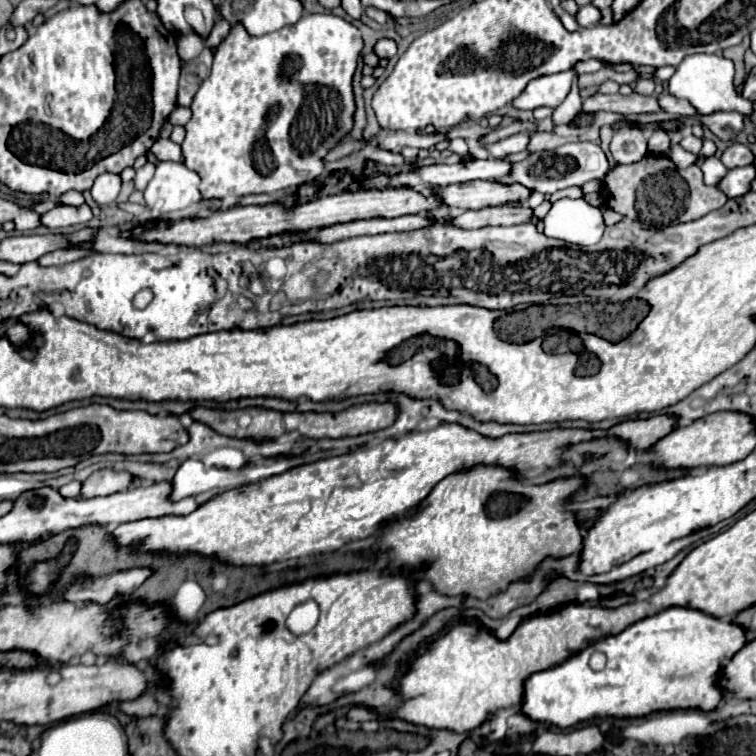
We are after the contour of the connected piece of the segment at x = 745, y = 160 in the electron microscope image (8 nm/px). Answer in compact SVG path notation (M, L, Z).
M733 144L729 146L723 156L721 156L723 164L727 168L735 168L735 166L749 166L751 164L751 150L743 144Z

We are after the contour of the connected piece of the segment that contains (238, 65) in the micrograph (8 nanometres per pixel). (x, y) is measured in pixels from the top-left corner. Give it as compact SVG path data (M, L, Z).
M305 14L303 20L299 20L293 26L283 26L275 32L263 34L263 36L251 36L243 24L231 24L231 30L227 34L227 38L217 46L215 56L213 56L213 68L211 74L203 80L203 84L199 86L193 102L191 102L191 120L185 124L185 140L181 144L183 148L183 158L185 158L185 166L193 172L197 172L201 176L201 184L199 190L203 194L203 198L225 198L227 194L235 194L235 196L247 196L247 194L281 194L281 192L289 192L293 188L297 188L299 184L307 182L307 180L315 180L319 174L323 174L325 170L325 156L339 146L341 142L345 142L347 134L353 130L353 116L355 116L355 96L353 96L353 76L357 70L357 62L361 58L361 50L363 50L363 36L361 30L335 16L335 14Z

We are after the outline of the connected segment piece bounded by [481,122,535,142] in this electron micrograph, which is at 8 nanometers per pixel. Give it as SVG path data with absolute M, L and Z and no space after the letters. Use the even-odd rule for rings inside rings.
M505 122L505 124L501 124L497 130L493 130L489 136L481 138L481 142L499 140L499 138L503 138L503 136L511 136L511 134L515 134L515 132L523 132L523 130L533 132L533 128L535 128L535 126L529 124L529 122Z

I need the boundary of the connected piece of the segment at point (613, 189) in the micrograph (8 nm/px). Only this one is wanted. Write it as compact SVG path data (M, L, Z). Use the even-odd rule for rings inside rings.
M645 156L643 160L629 166L615 166L603 178L603 200L605 204L633 220L641 220L647 226L663 228L667 224L689 222L705 216L707 212L719 210L729 198L717 188L703 184L703 172L699 166L679 170L669 158Z

